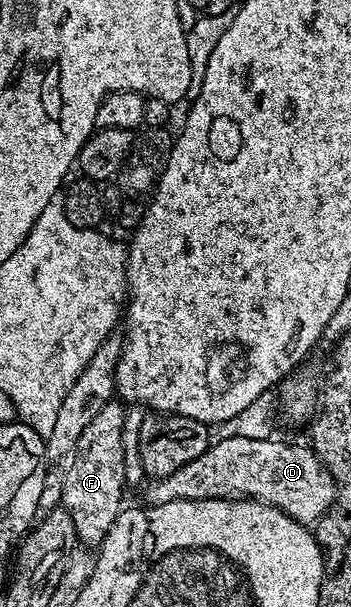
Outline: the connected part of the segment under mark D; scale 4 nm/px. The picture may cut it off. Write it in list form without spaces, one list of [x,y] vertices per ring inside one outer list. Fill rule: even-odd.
[[[229,437],[211,444],[197,461],[181,465],[177,473],[164,479],[152,479],[146,484],[148,504],[168,503],[178,499],[256,499],[283,511],[290,519],[304,525],[314,524],[333,505],[335,478],[310,446],[282,443],[276,437],[249,440]]]

